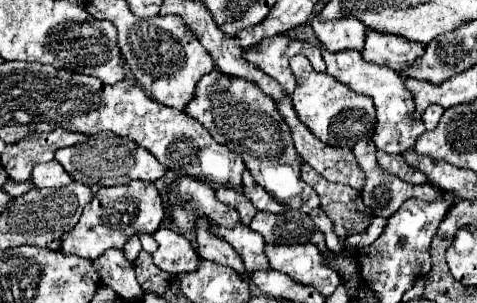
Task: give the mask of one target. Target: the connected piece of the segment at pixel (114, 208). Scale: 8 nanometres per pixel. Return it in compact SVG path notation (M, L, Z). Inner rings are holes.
M128 182L122 186L102 186L92 202L84 208L78 224L62 236L62 252L76 254L88 260L98 258L108 248L122 248L128 238L152 234L164 218L162 198L152 182Z

